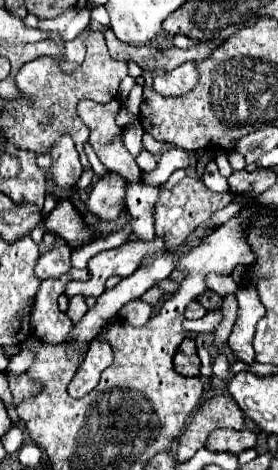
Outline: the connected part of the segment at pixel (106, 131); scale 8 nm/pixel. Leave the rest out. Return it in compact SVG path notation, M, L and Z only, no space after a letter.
M80 100L78 104L78 116L84 120L84 124L90 128L90 144L94 148L94 152L98 154L98 158L102 160L102 164L110 170L110 172L116 172L120 174L126 182L138 182L142 178L142 170L138 168L134 156L126 150L124 146L124 128L120 128L116 124L116 114L118 110L122 108L120 100L112 100L108 104L96 104L92 100Z

